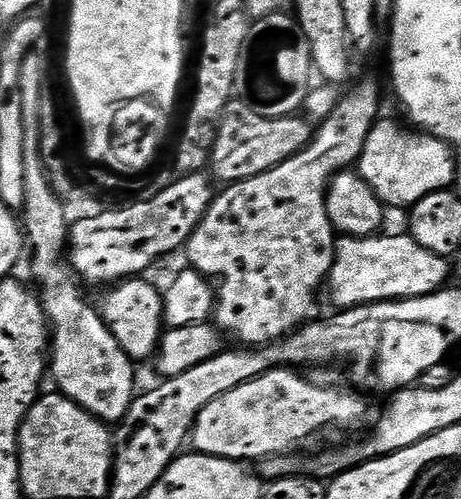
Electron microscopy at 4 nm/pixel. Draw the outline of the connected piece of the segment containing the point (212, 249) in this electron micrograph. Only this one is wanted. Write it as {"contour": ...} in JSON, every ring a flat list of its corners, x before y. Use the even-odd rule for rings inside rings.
{"contour":[[367,80,364,84,359,84,351,93,349,91,342,97,342,100,335,108,335,112,329,114,327,120,322,121,314,129,311,141,302,148,293,158,281,162,281,166,273,166,273,170,265,170,265,174,257,174,253,178,239,180,235,184,228,184,222,189,223,193,216,195,212,199,209,210,201,218,201,222,193,230,193,234,185,245,187,252,186,263,201,275,211,281,215,290,215,311,213,313,214,323,220,332,231,336,243,346,262,346,273,344,284,336,290,336,297,328,302,328,304,324,316,319,319,312,319,287,323,284,323,279,332,275,335,267,335,242,337,233,335,227,331,225,331,219,327,213,327,188,331,185,331,180,341,171,350,169,358,161,365,146,365,138,369,138,369,130,380,119,379,112,379,88,373,81]]}

